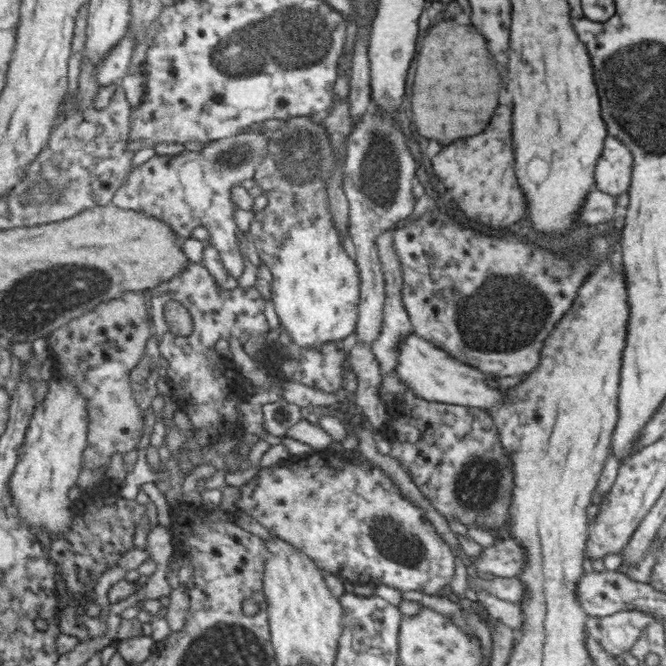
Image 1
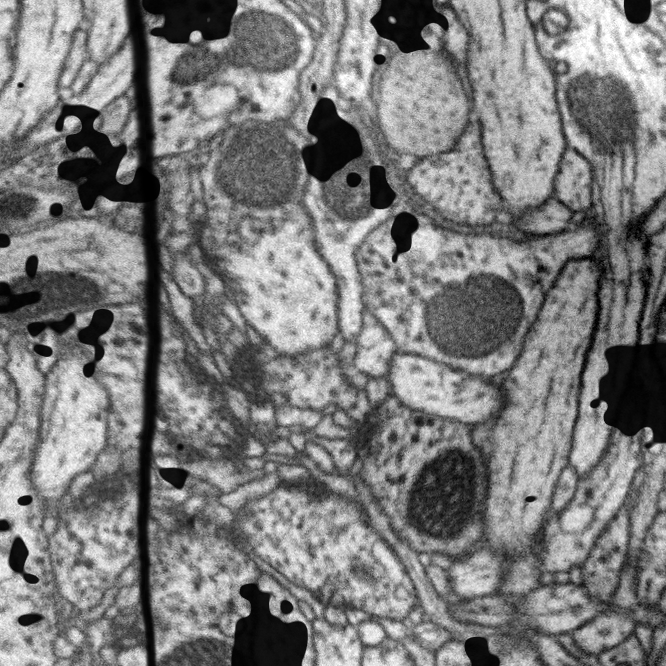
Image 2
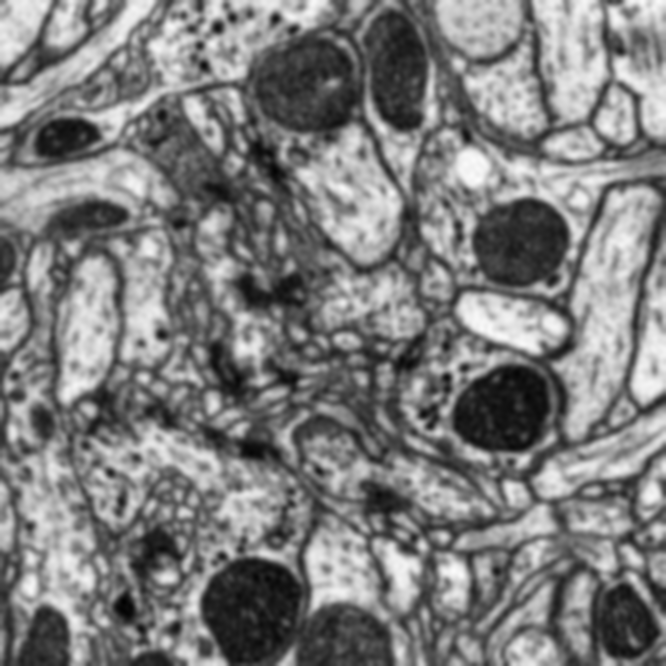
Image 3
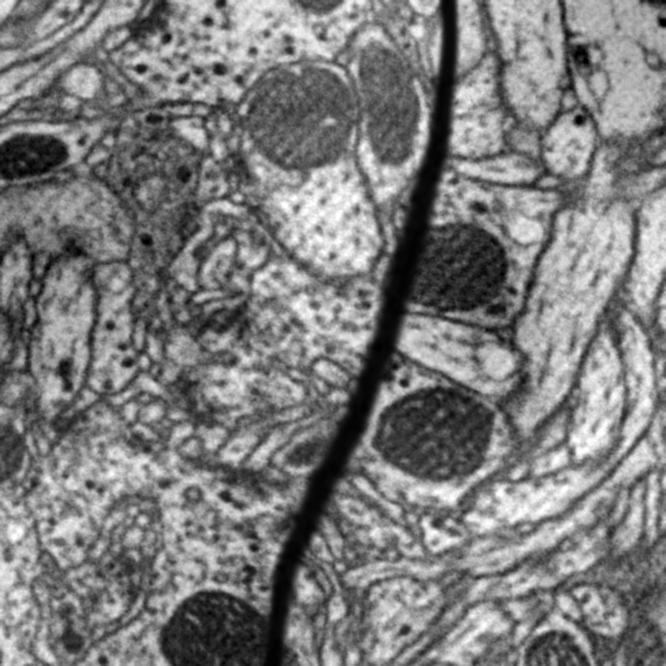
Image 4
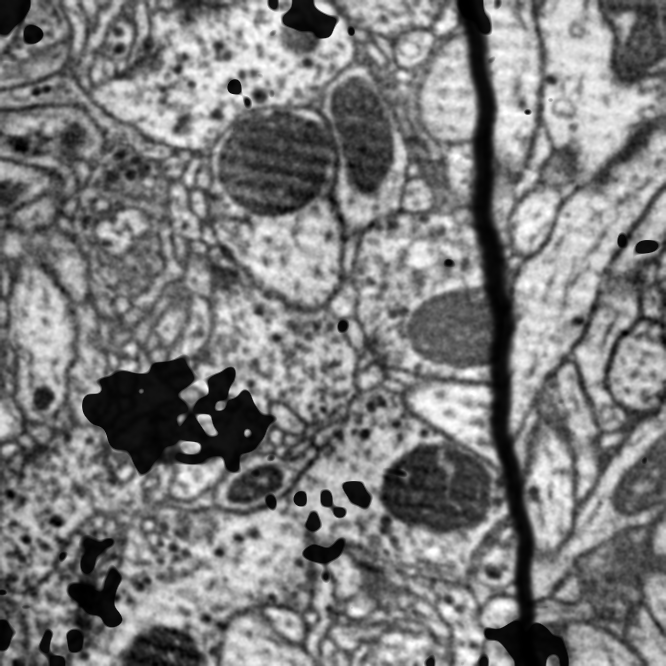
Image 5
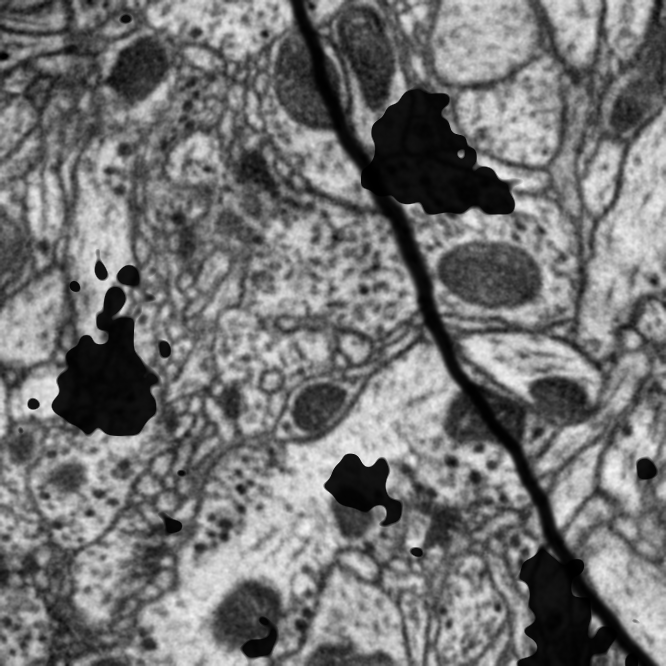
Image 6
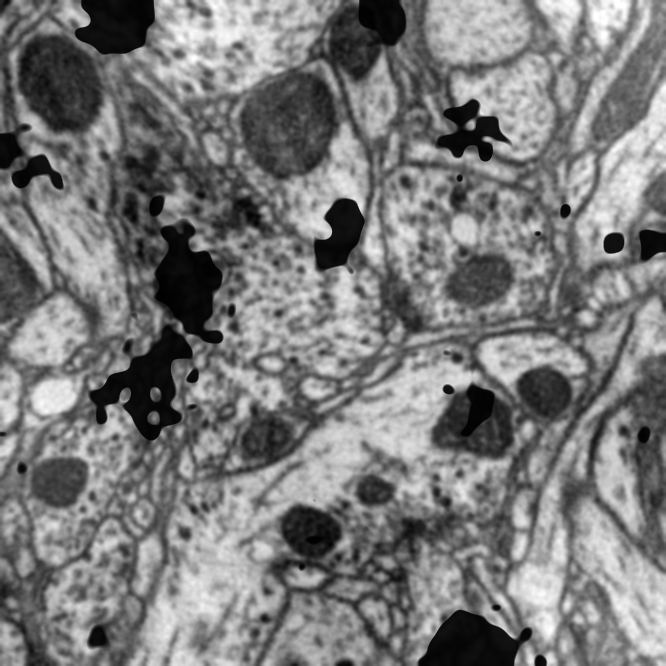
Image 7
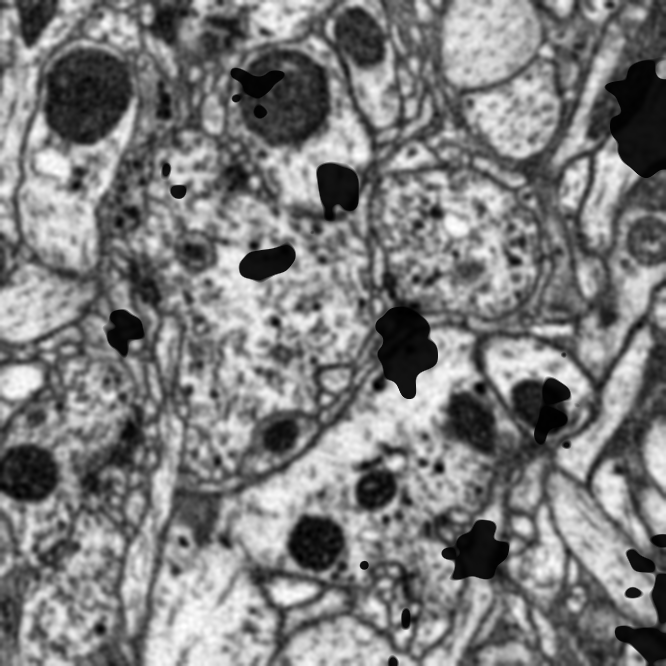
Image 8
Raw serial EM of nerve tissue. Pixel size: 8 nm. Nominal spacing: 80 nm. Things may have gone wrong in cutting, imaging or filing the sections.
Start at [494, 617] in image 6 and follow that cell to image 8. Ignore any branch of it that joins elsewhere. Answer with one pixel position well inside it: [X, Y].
[430, 401]

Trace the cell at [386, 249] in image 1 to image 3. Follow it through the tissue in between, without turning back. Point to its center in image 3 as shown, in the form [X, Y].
[435, 281]

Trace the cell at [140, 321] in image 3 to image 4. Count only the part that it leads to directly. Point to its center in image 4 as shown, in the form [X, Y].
[115, 364]

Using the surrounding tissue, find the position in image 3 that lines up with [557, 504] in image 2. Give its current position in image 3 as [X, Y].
[619, 423]

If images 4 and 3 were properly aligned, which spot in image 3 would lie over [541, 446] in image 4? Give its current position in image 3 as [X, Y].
[606, 407]

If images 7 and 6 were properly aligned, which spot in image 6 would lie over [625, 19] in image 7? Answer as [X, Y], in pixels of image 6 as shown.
[641, 5]

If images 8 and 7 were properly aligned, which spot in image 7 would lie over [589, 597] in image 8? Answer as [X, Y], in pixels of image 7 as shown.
[588, 611]

